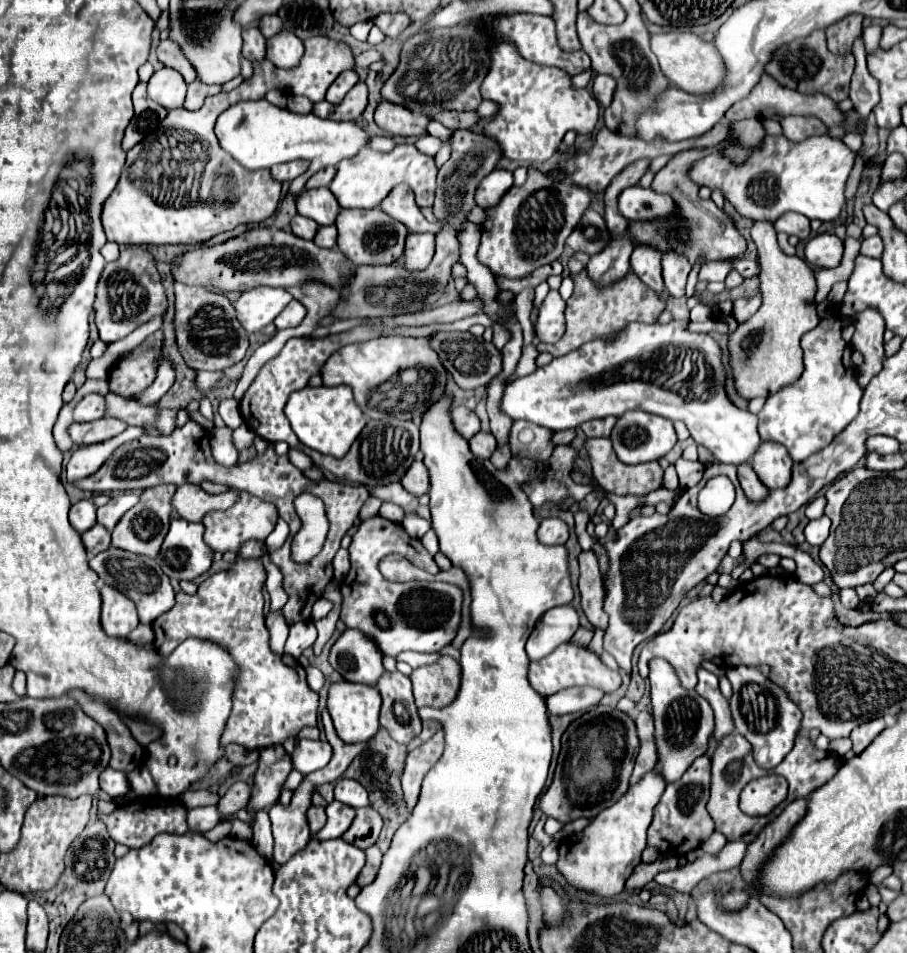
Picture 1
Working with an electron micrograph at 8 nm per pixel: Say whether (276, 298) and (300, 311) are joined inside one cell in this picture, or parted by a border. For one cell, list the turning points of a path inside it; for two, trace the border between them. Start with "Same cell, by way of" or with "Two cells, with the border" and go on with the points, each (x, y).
Two cells, with the border (274, 323), (277, 315), (291, 303), (292, 298)

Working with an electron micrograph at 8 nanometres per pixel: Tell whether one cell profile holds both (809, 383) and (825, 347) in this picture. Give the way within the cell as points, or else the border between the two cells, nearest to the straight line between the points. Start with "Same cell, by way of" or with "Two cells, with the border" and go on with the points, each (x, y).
Same cell, by way of (824, 365)

